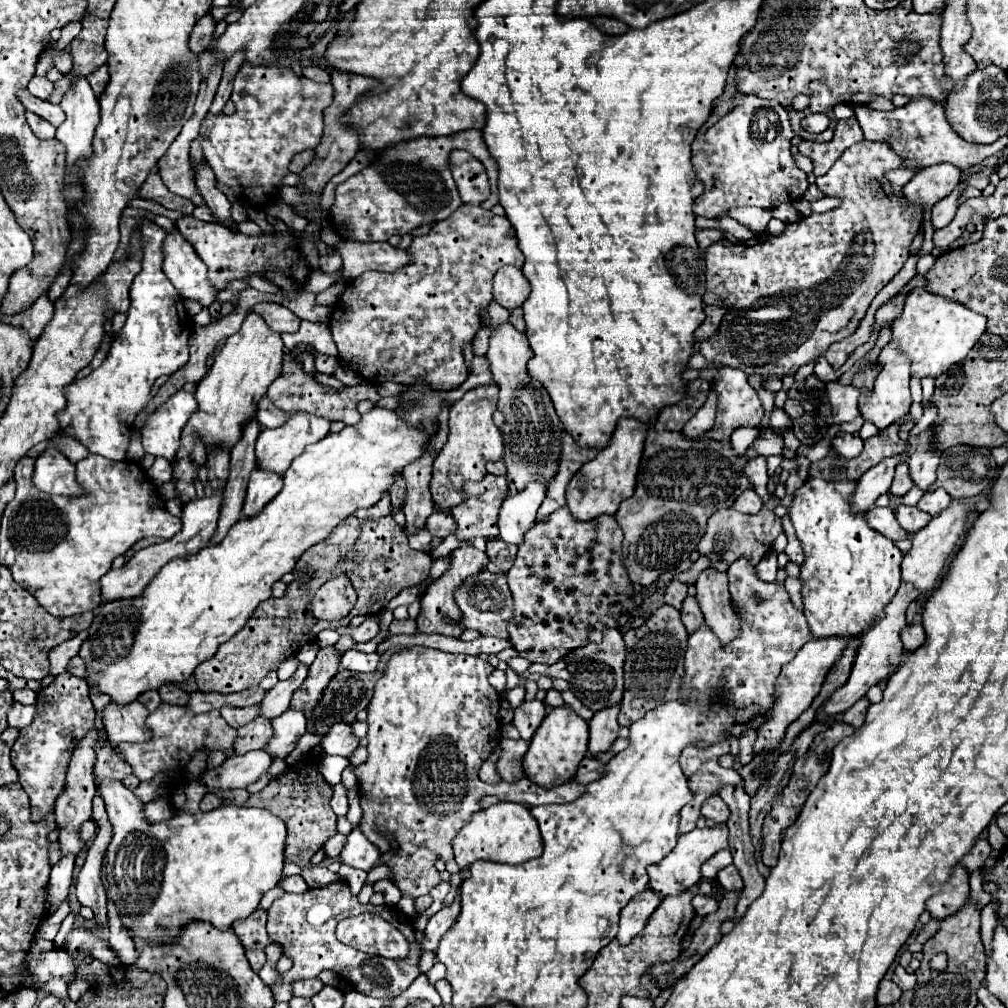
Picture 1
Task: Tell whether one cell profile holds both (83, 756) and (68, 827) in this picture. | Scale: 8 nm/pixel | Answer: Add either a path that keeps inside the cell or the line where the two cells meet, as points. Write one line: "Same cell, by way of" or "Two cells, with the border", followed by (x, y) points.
Same cell, by way of (79, 769), (78, 801), (78, 817)

